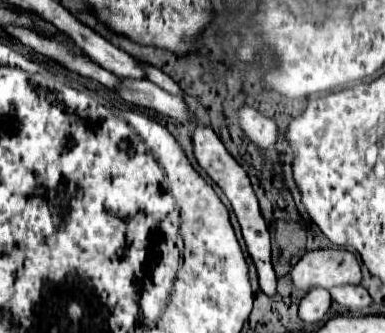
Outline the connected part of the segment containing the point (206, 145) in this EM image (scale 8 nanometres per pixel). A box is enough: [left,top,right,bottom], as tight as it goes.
[191,124,277,296]

